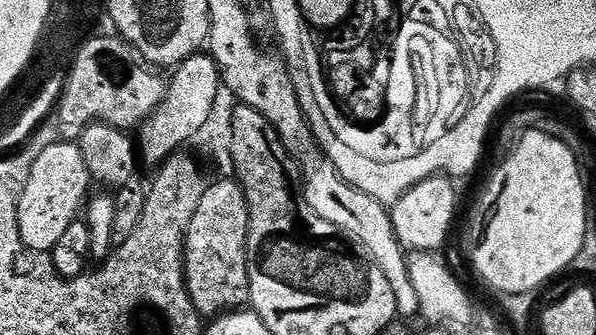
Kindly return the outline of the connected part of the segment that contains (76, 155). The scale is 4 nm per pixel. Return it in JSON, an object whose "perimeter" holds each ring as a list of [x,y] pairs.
{"perimeter":[[[55,141],[49,147],[39,148],[34,170],[30,173],[30,181],[26,189],[22,189],[22,197],[18,200],[18,229],[22,241],[35,251],[51,252],[54,245],[70,225],[77,222],[79,213],[89,198],[88,183],[90,176],[86,169],[86,161],[82,161],[79,146],[72,141]]]}

